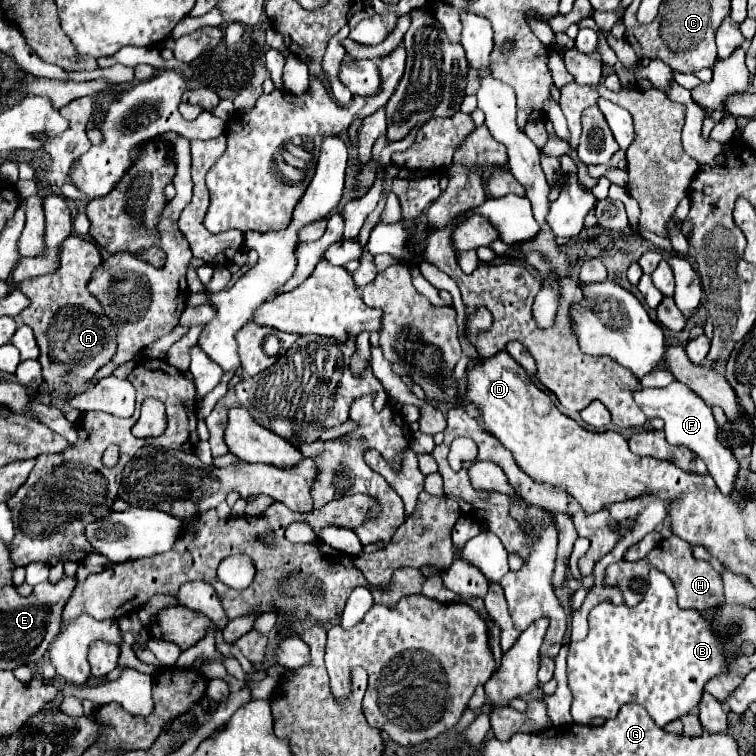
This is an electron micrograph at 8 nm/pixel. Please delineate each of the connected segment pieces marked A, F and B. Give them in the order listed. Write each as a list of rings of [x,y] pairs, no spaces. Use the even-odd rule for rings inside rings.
[[[69,236],[59,248],[59,268],[55,272],[19,284],[19,290],[31,298],[27,310],[21,312],[21,320],[35,332],[41,350],[39,362],[43,366],[43,378],[53,398],[69,398],[85,392],[91,386],[95,372],[117,352],[119,324],[105,316],[101,302],[87,290],[93,272],[101,264],[103,256],[95,242],[83,240],[81,236]],[[57,338],[61,338],[59,352]],[[63,386],[69,386],[69,392],[63,392]]]
[[[673,382],[667,388],[637,388],[633,392],[633,396],[635,396],[637,406],[645,412],[645,416],[649,420],[659,416],[665,422],[663,430],[665,430],[665,438],[669,444],[691,448],[707,464],[709,474],[717,482],[719,490],[725,496],[731,496],[735,492],[735,478],[739,472],[739,460],[735,458],[731,448],[727,448],[719,442],[717,424],[715,424],[711,408],[695,392],[691,392],[691,388],[687,388],[685,384]]]
[[[651,570],[649,590],[637,606],[615,606],[609,600],[599,602],[589,612],[589,634],[581,642],[571,642],[567,656],[567,676],[569,688],[573,692],[571,716],[575,724],[589,724],[591,718],[615,718],[619,708],[629,702],[641,704],[647,714],[655,720],[659,728],[665,728],[671,720],[687,714],[699,714],[699,702],[703,696],[703,686],[729,670],[733,656],[723,650],[723,636],[715,630],[713,622],[707,620],[699,610],[683,610],[677,606],[677,592],[671,580],[659,572]]]

